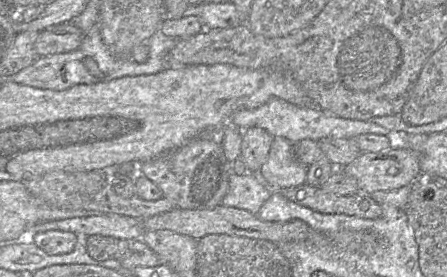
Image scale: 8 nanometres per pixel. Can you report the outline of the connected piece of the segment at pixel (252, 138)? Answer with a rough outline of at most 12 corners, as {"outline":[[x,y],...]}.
{"outline":[[259,127],[242,132],[240,155],[258,174],[273,136]]}

